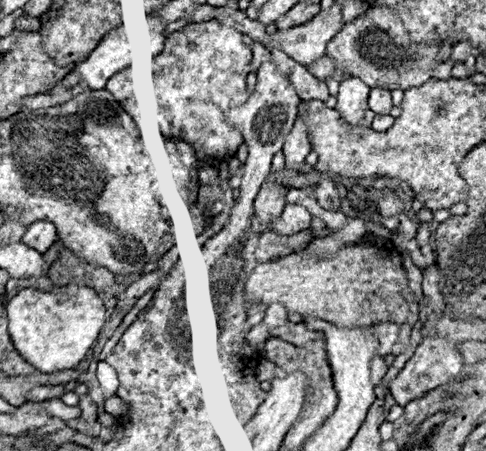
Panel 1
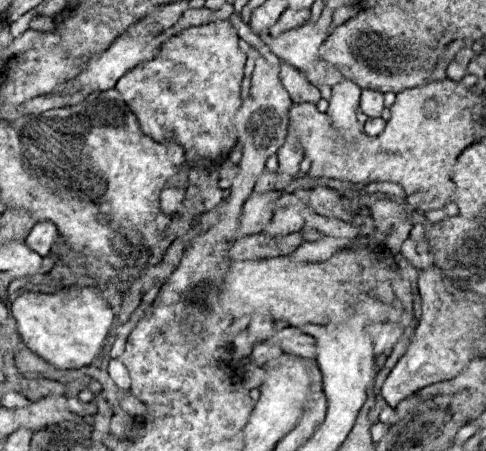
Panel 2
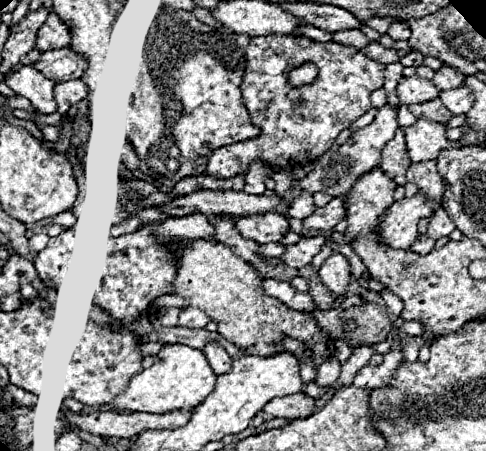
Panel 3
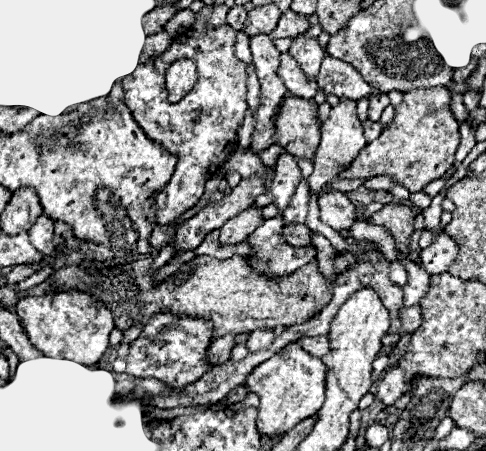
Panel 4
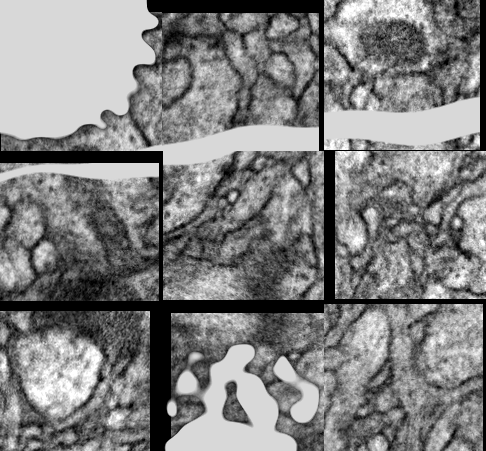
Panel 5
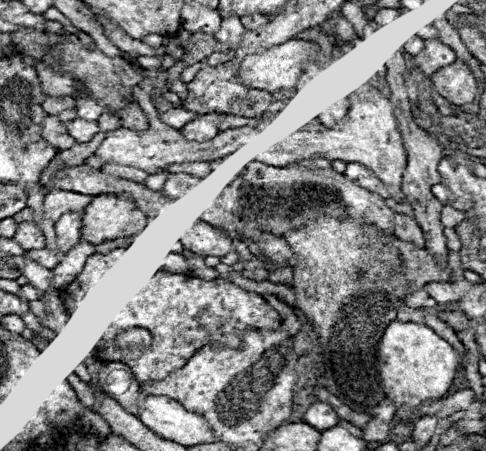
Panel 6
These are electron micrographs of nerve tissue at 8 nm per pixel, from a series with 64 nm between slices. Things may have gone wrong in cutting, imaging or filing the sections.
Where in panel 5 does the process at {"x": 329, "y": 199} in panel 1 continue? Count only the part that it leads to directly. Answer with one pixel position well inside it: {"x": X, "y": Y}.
{"x": 352, "y": 233}

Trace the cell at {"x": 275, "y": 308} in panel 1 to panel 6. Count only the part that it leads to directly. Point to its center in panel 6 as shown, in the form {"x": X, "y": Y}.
{"x": 359, "y": 172}

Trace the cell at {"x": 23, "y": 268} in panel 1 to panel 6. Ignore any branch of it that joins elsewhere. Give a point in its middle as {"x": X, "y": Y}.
{"x": 337, "y": 450}

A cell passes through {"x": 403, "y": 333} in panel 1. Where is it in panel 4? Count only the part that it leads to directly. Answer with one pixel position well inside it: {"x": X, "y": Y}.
{"x": 398, "y": 274}

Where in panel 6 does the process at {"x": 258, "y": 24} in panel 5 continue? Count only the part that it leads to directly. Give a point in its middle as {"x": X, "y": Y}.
{"x": 42, "y": 279}

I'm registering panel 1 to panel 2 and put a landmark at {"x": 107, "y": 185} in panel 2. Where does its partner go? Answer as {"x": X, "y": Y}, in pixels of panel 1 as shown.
{"x": 105, "y": 186}

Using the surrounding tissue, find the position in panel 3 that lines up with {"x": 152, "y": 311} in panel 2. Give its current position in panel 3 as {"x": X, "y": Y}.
{"x": 133, "y": 231}

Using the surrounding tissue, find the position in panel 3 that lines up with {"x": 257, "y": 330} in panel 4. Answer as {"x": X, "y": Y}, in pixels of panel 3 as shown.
{"x": 194, "y": 314}

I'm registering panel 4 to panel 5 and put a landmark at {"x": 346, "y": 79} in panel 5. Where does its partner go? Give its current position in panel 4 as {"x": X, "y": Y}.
{"x": 361, "y": 93}

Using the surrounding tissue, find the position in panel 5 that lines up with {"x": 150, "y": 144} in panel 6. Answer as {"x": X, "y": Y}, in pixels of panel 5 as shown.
{"x": 350, "y": 178}

